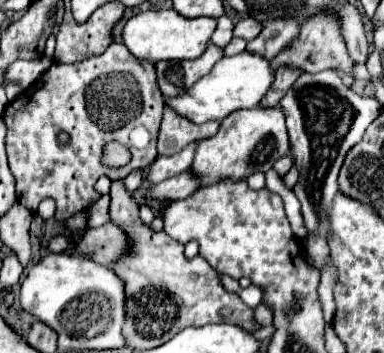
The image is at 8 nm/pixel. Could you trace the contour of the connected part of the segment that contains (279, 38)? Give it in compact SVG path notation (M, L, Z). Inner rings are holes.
M293 17L269 19L263 31L253 41L247 43L247 51L265 53L265 57L273 59L299 37L299 31L301 31L301 25Z

